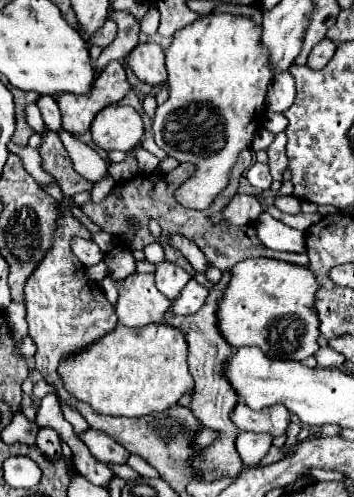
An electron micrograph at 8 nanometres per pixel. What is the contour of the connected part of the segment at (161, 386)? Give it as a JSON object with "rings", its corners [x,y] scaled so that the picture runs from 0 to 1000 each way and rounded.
{"rings":[[[466,650],[410,658],[325,658],[263,698],[178,722],[167,755],[184,779],[223,807],[251,811],[274,831],[319,839],[398,839],[472,819],[545,787],[545,759],[528,738],[523,674]]]}

